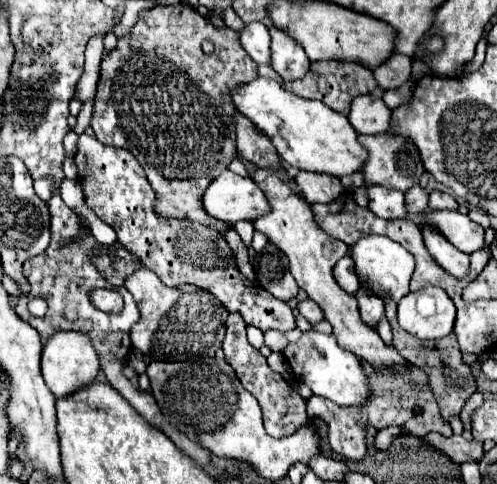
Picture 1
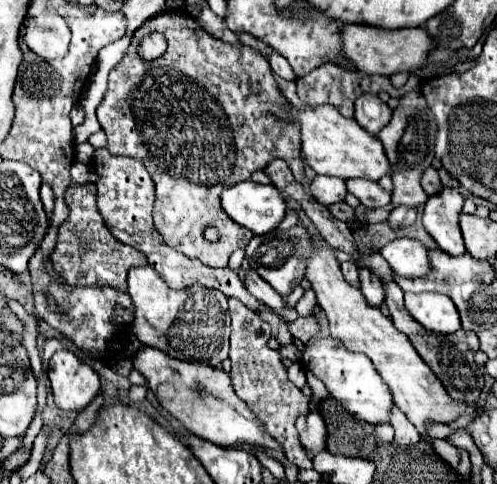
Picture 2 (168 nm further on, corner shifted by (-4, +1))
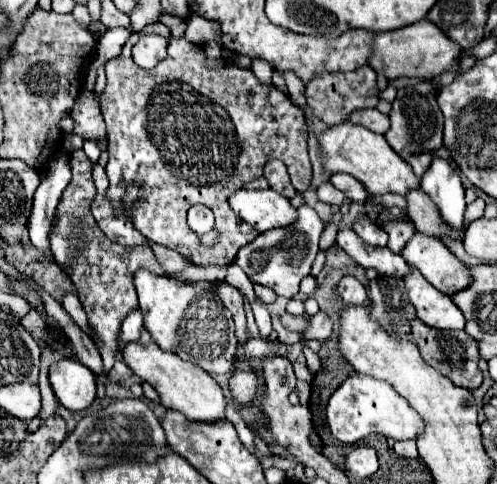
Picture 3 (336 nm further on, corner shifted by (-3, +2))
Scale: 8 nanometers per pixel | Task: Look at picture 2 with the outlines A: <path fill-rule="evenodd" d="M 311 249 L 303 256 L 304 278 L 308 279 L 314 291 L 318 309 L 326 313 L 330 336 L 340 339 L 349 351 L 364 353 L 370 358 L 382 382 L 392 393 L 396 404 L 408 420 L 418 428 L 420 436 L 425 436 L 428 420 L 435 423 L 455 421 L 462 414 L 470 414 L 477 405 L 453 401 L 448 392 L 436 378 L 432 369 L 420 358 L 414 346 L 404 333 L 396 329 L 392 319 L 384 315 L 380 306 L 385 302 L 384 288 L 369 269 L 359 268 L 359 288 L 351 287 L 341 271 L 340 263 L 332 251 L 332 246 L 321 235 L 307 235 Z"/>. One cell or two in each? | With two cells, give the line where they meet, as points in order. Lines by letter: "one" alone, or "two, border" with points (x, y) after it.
A: two, border (359, 288), (363, 298), (371, 306), (379, 308)

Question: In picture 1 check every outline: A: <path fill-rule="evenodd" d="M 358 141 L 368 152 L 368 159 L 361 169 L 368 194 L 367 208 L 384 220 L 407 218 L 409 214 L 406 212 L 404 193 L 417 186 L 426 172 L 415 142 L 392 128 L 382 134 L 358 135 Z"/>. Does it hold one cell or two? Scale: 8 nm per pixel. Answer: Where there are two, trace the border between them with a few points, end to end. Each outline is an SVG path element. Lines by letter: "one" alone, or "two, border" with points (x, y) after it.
A: two, border (366, 185), (378, 183), (403, 193)

